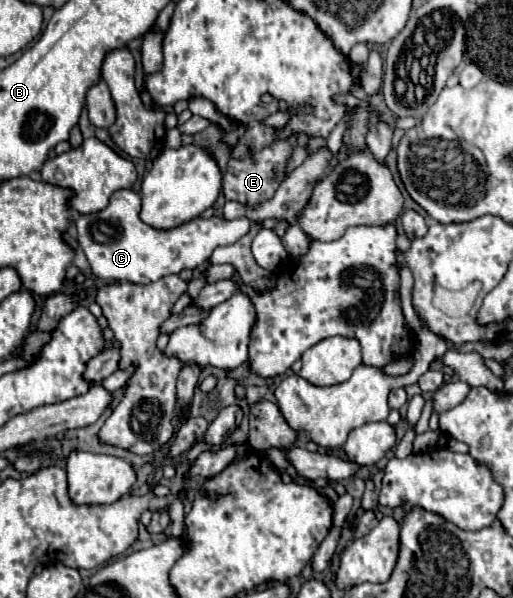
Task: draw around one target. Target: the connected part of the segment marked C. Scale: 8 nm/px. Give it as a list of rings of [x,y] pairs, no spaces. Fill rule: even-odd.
[[[119,189],[111,195],[109,205],[103,211],[77,217],[77,243],[85,251],[95,277],[103,281],[147,285],[183,269],[199,269],[209,263],[209,257],[217,247],[235,243],[249,229],[247,217],[235,221],[223,217],[195,217],[173,229],[155,229],[141,221],[139,211],[141,195],[133,189]]]

